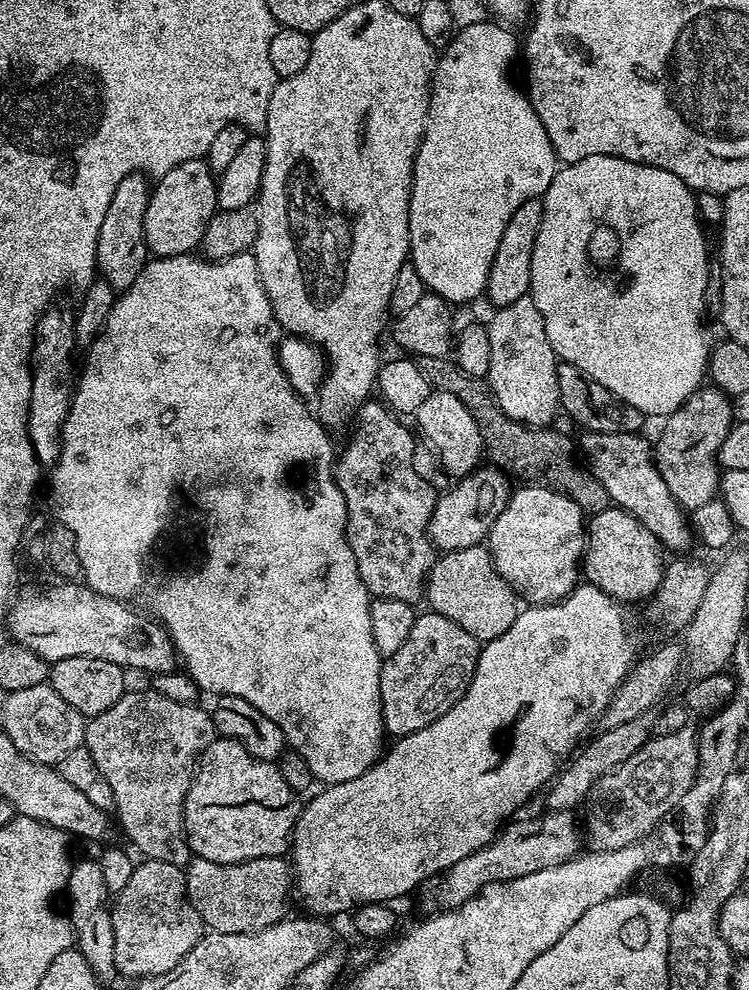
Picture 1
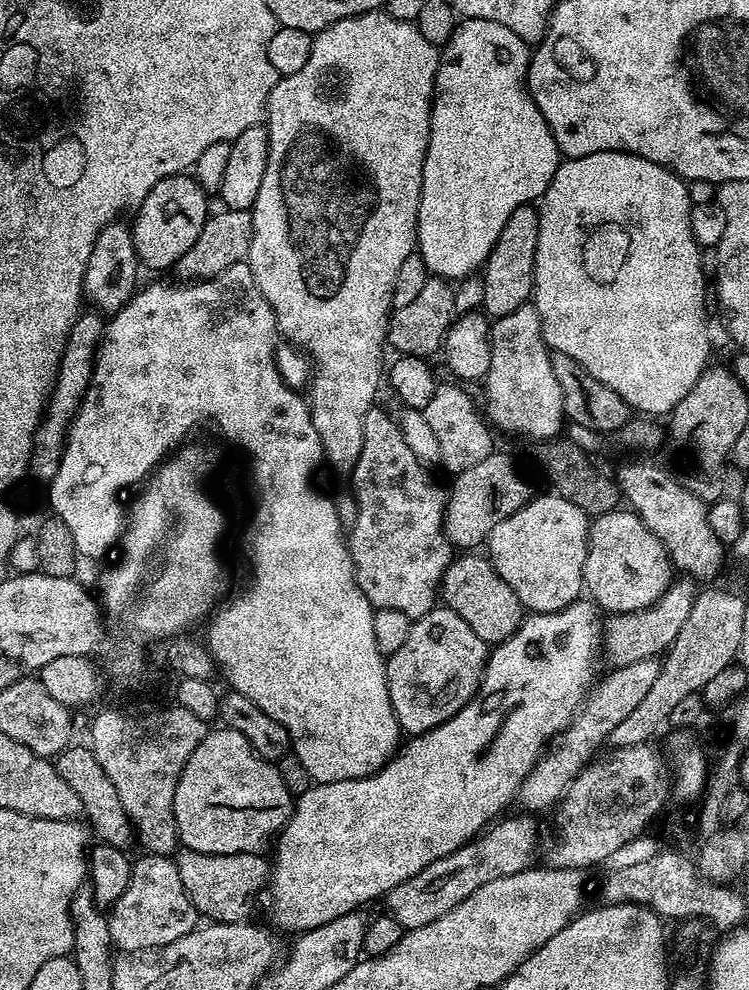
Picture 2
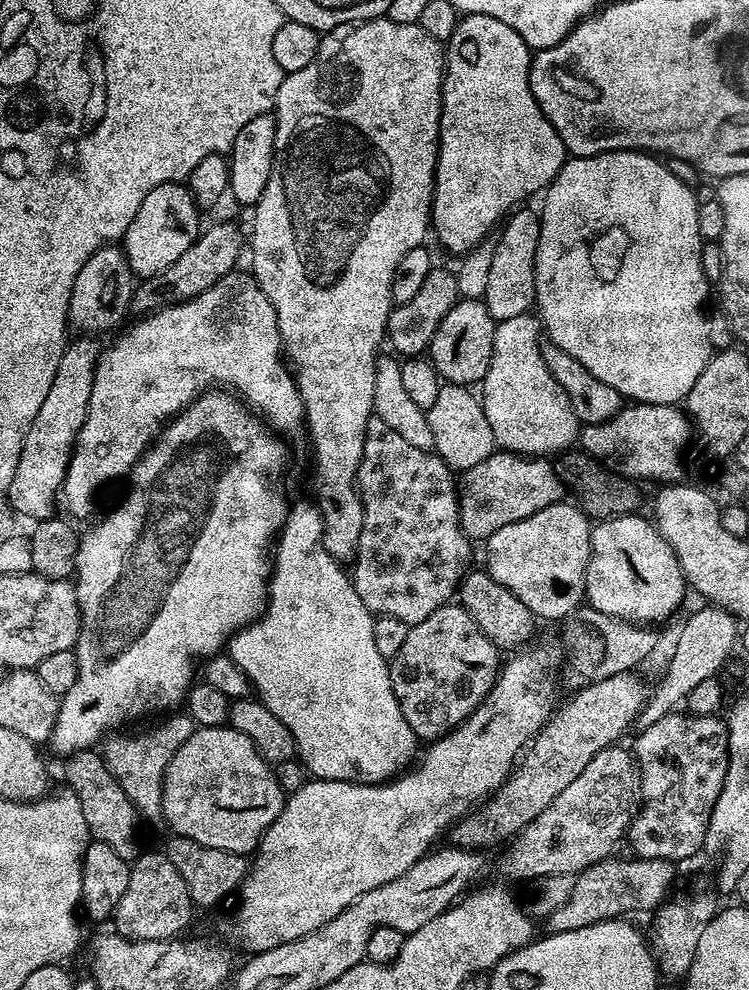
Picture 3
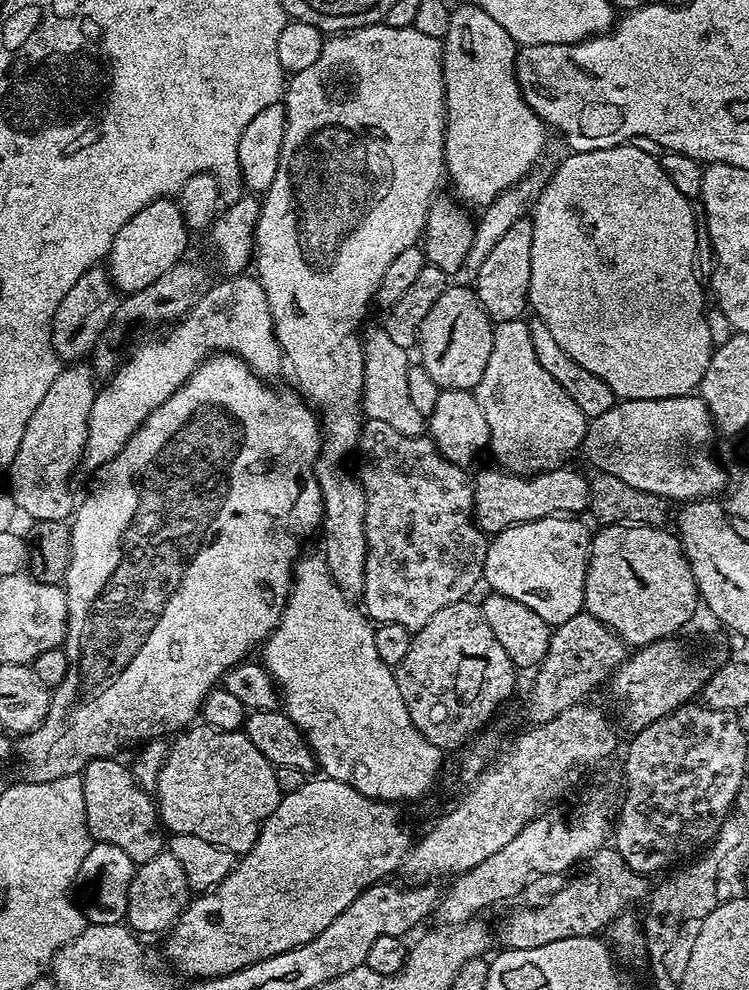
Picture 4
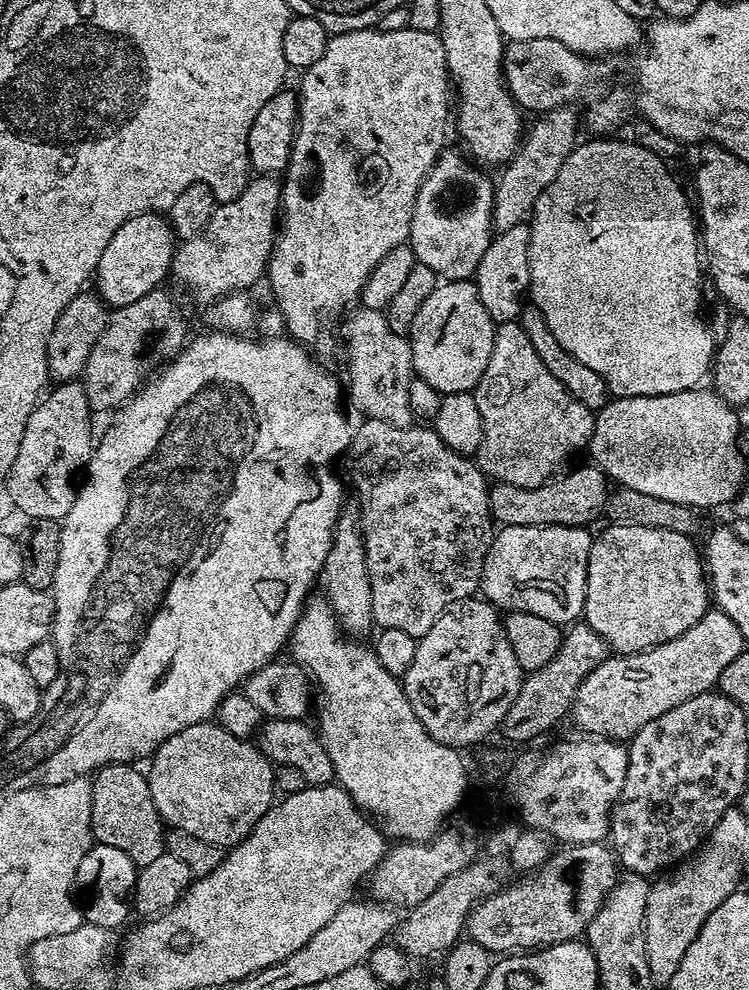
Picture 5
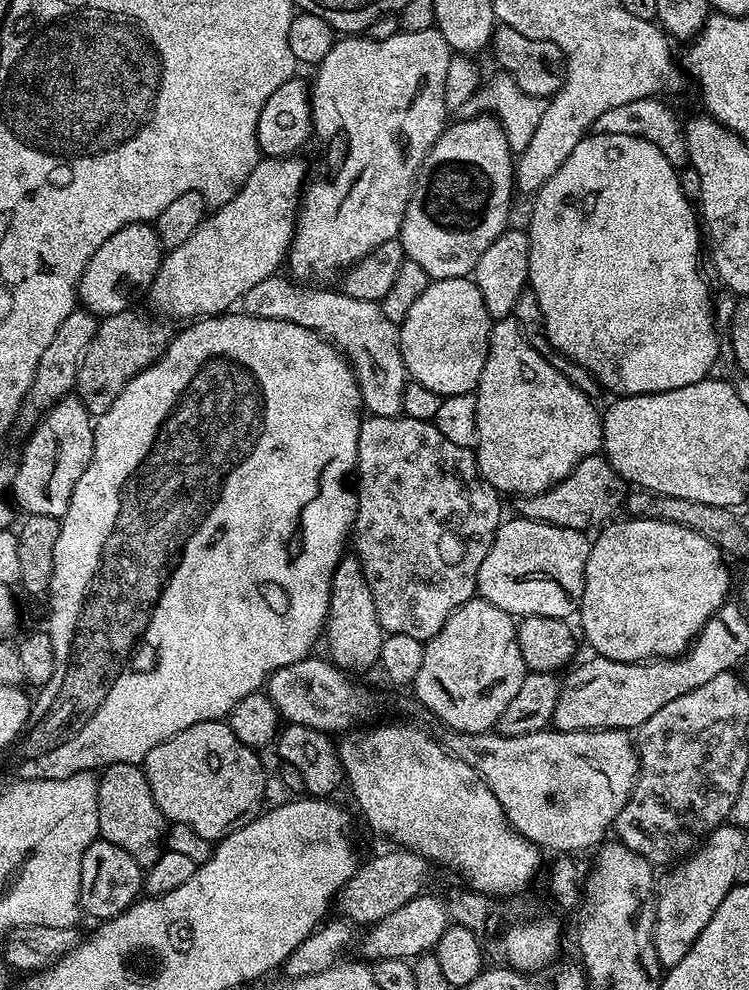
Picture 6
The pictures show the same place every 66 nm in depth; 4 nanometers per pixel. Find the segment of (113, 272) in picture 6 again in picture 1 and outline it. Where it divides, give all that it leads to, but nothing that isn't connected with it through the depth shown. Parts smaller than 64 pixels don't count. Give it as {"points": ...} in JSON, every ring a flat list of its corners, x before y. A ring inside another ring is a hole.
{"points":[[204,158,182,162,155,181,144,219,144,237,153,257,186,256,201,247,206,226,218,211,217,183,217,177]]}

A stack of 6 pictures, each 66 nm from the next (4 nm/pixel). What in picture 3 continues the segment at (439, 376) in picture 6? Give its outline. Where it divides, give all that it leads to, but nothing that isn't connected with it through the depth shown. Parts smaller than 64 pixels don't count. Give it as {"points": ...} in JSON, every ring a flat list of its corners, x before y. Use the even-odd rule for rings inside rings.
{"points":[[459,299,443,316,429,345,429,355,441,379,464,387,481,383,489,369,496,321,481,299]]}

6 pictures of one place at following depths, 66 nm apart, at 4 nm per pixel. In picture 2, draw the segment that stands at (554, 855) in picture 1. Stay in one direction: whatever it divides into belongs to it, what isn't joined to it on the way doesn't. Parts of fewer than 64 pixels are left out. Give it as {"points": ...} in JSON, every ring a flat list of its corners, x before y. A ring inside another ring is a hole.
{"points":[[532,814,519,815,509,820,497,819,475,840,454,850,454,854,438,858,438,862,430,862,426,870,390,890,386,897,387,911,405,930,421,928,426,926,426,922,442,918,442,914,450,914,450,910,454,910,458,902,466,902,478,886,486,886,486,882,494,882,494,878,510,878,510,874,533,867,535,860,532,859,540,848,540,824,536,821,539,819]]}

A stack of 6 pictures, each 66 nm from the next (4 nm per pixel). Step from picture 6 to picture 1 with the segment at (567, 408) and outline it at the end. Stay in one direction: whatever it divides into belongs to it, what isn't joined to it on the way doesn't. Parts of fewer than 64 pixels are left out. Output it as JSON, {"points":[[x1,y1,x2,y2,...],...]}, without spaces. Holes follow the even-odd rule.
{"points":[[527,295,518,298,518,302,510,302,510,306,495,309,491,314,492,321,486,324,490,342,490,366,486,383,492,389,493,398,507,416,518,422,528,424,532,428,551,425,560,408,556,373,558,357,546,338,546,326,542,322,538,306,532,301,531,295]]}

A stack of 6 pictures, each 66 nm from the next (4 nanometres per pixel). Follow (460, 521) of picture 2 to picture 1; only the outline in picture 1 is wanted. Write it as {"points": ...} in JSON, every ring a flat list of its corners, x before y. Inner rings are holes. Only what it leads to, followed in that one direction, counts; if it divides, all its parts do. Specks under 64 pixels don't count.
{"points":[[477,466,473,472,459,477,437,499,434,512,428,522,428,537,432,539,432,547,441,553,462,550,475,544,483,545,498,514,502,514,506,503,505,497,503,495,500,497,502,473,495,466,484,467]]}

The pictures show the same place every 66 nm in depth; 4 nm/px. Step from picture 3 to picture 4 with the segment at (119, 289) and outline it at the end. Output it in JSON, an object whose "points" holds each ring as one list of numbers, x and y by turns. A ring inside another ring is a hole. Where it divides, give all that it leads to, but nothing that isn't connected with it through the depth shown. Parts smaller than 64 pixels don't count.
{"points":[[97,266,86,270,62,302,58,302,58,310,54,310,52,319,52,345,56,356,61,362,80,362,91,353,92,349,105,335,104,332,116,318,118,307,118,289,112,283,112,277,108,275,108,269,104,266]]}

